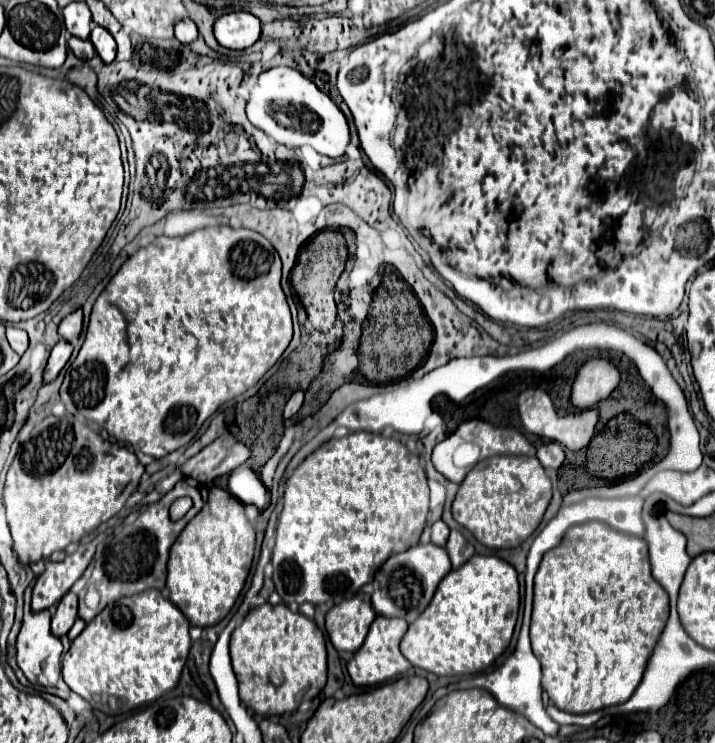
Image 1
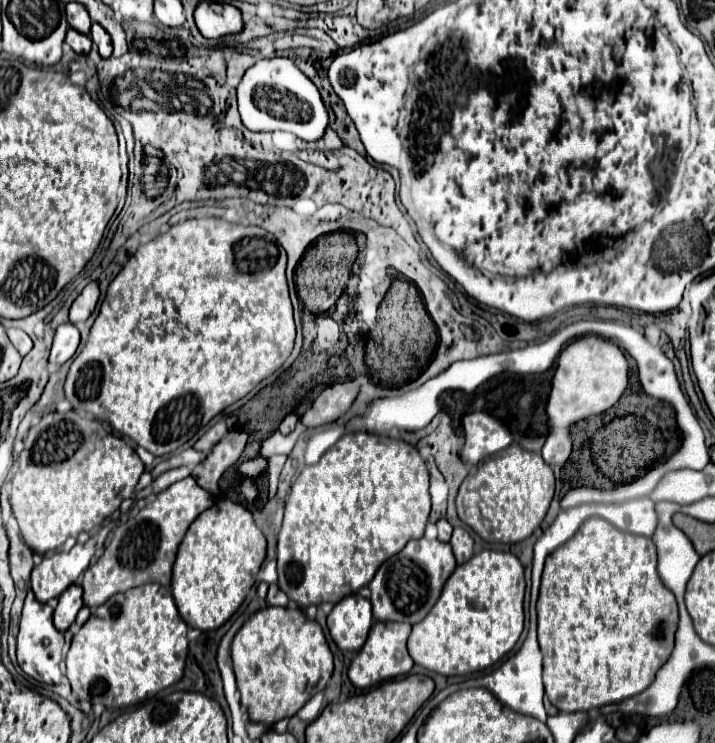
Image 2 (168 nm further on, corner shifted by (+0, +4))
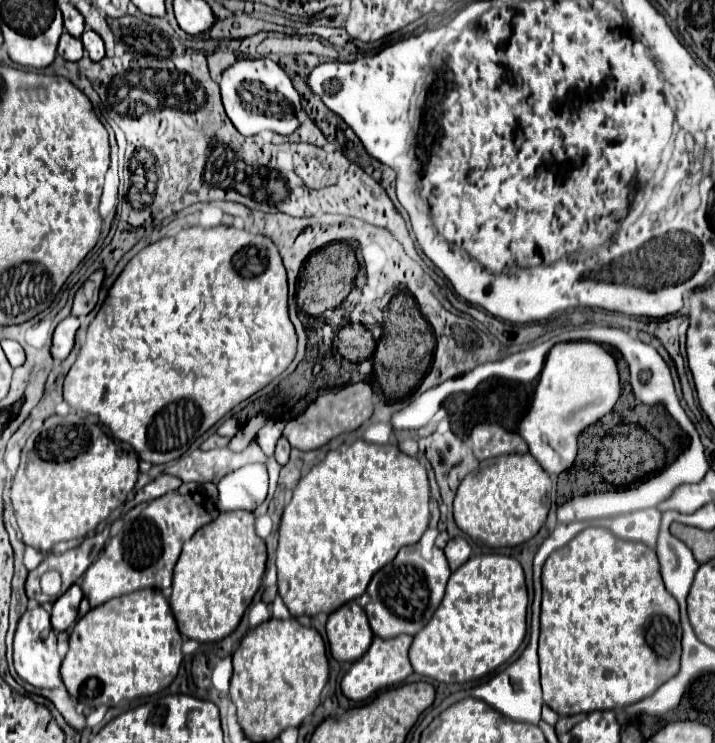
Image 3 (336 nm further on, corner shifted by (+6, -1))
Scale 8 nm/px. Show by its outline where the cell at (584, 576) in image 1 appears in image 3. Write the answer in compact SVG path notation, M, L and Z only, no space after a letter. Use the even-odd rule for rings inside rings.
M589 526L579 536L575 536L567 546L553 552L545 566L543 566L543 600L541 600L541 636L539 636L539 666L541 666L541 686L543 686L543 700L545 704L555 710L559 716L573 716L581 712L593 712L593 710L613 710L623 708L633 702L639 702L641 698L651 696L659 684L667 682L677 670L679 670L679 656L681 656L681 624L679 624L679 606L675 598L665 590L661 574L659 574L659 562L653 548L647 548L639 542L629 542L615 538L607 528Z

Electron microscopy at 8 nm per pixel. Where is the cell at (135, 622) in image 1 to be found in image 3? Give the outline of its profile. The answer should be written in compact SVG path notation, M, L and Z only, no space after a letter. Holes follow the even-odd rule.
M137 590L119 598L113 598L97 608L91 608L77 624L73 634L69 636L69 652L61 664L61 678L67 686L67 692L97 708L97 706L117 706L123 700L135 700L141 696L155 694L167 688L181 666L183 652L181 652L183 638L177 630L177 622L171 614L171 606L159 590Z

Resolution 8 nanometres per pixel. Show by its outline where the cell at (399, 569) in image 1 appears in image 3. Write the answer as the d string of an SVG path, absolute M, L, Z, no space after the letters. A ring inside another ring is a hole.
M417 544L401 548L395 560L383 566L377 574L373 574L367 586L367 594L371 600L365 606L365 612L373 634L379 638L417 634L431 620L433 612L441 604L449 574L451 570L441 548L433 548L431 558L423 558L421 548Z

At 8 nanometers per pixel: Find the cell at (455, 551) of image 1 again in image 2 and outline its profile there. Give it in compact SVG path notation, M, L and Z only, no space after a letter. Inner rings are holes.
M455 527L453 537L451 537L451 547L453 547L453 555L457 559L457 565L461 565L467 559L471 559L471 555L473 555L473 537L463 527Z

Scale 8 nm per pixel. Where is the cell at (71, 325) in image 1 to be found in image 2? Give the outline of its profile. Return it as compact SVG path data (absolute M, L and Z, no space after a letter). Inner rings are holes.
M91 281L71 305L71 311L69 311L71 323L79 325L81 321L85 321L95 311L97 301L99 301L99 283Z

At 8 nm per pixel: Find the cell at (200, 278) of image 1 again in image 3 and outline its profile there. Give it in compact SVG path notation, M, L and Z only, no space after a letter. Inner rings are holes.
M193 226L181 230L177 236L163 238L159 242L145 246L137 256L129 260L125 270L111 286L95 320L89 324L87 342L79 350L77 360L65 378L63 398L71 408L95 414L105 426L109 426L111 434L117 440L131 444L141 460L149 464L165 464L179 458L199 436L203 436L231 408L235 408L239 402L247 400L249 396L265 388L273 378L277 378L291 364L295 348L297 336L287 314L287 276L277 246L263 234L251 234L247 230L237 230L233 226L215 226L215 228Z

